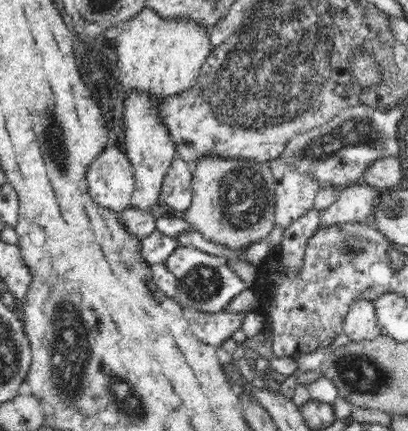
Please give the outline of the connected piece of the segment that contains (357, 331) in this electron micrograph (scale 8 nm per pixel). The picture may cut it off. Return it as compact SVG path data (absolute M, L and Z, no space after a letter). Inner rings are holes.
M360 298L354 300L348 308L343 330L350 340L370 339L381 333L374 314L372 301Z

